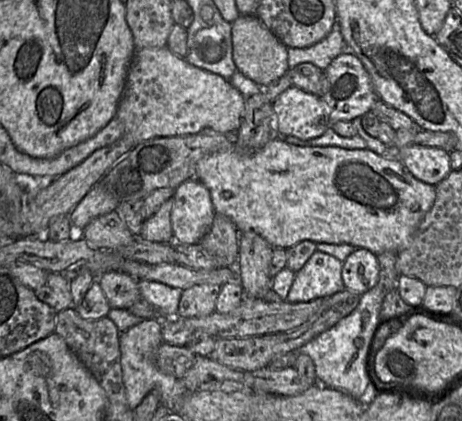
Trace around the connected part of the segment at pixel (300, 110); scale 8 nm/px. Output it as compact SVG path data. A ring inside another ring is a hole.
M290 86L273 101L275 128L280 136L310 140L330 126L329 107L324 100Z

